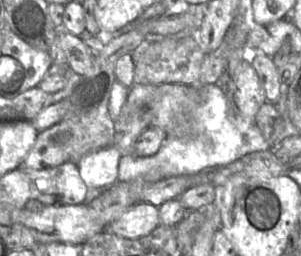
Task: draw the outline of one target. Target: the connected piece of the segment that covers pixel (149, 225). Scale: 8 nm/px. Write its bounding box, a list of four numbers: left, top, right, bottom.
[106,202,160,239]

